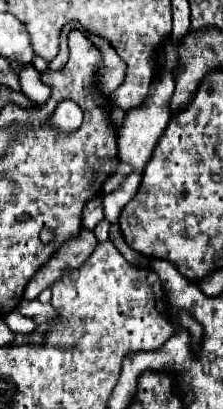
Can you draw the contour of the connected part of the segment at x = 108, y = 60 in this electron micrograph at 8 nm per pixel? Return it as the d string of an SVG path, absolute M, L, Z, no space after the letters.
M90 35L89 39L103 53L103 69L101 69L99 81L101 81L101 91L105 91L105 95L111 95L123 83L127 65L125 65L125 61L121 61L121 57L117 55L117 51L111 47L111 43L105 37Z

